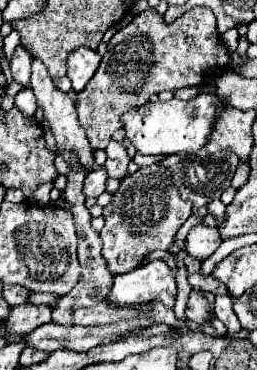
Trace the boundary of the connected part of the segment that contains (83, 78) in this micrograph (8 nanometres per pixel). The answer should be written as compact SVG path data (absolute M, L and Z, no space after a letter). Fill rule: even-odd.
M76 48L70 56L68 56L68 70L66 76L72 80L72 90L80 92L88 80L94 76L94 72L98 70L100 64L100 54L90 50L90 48Z

